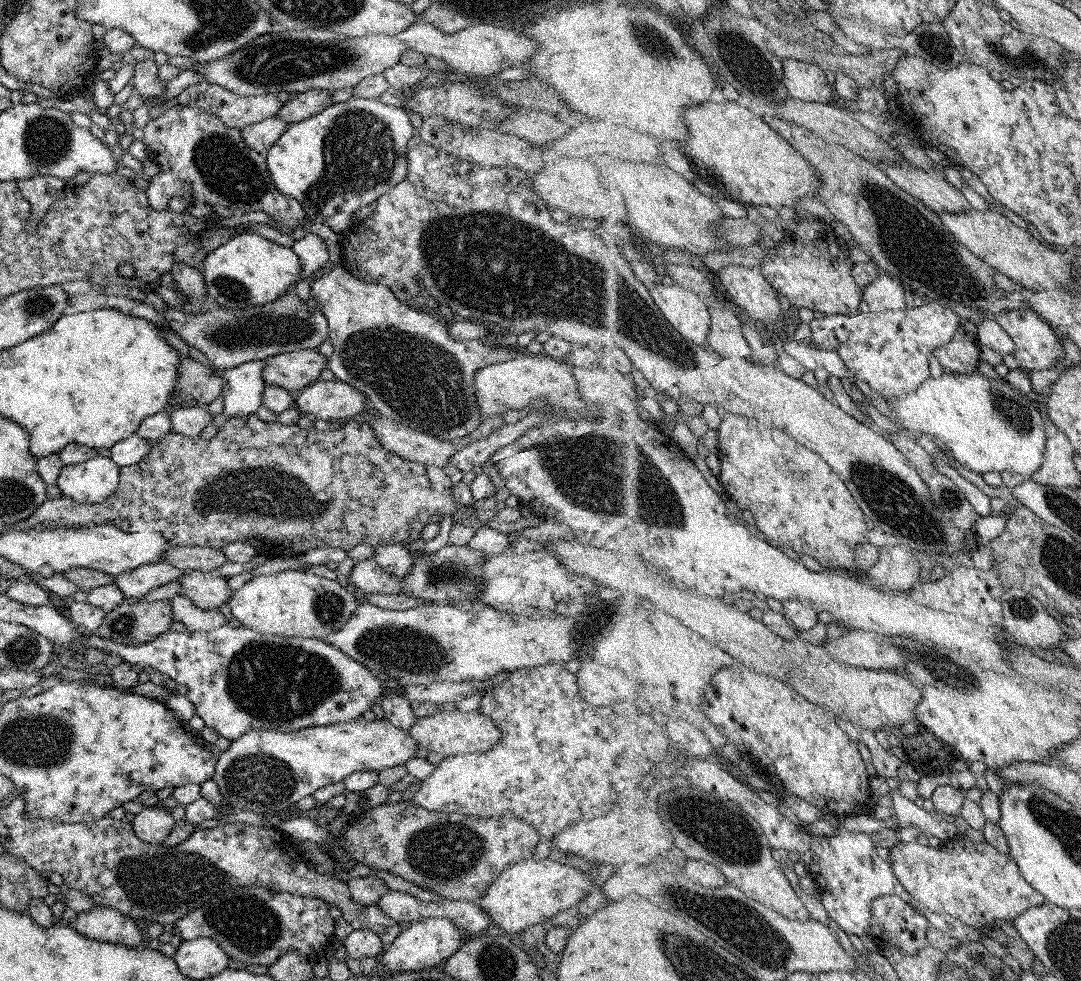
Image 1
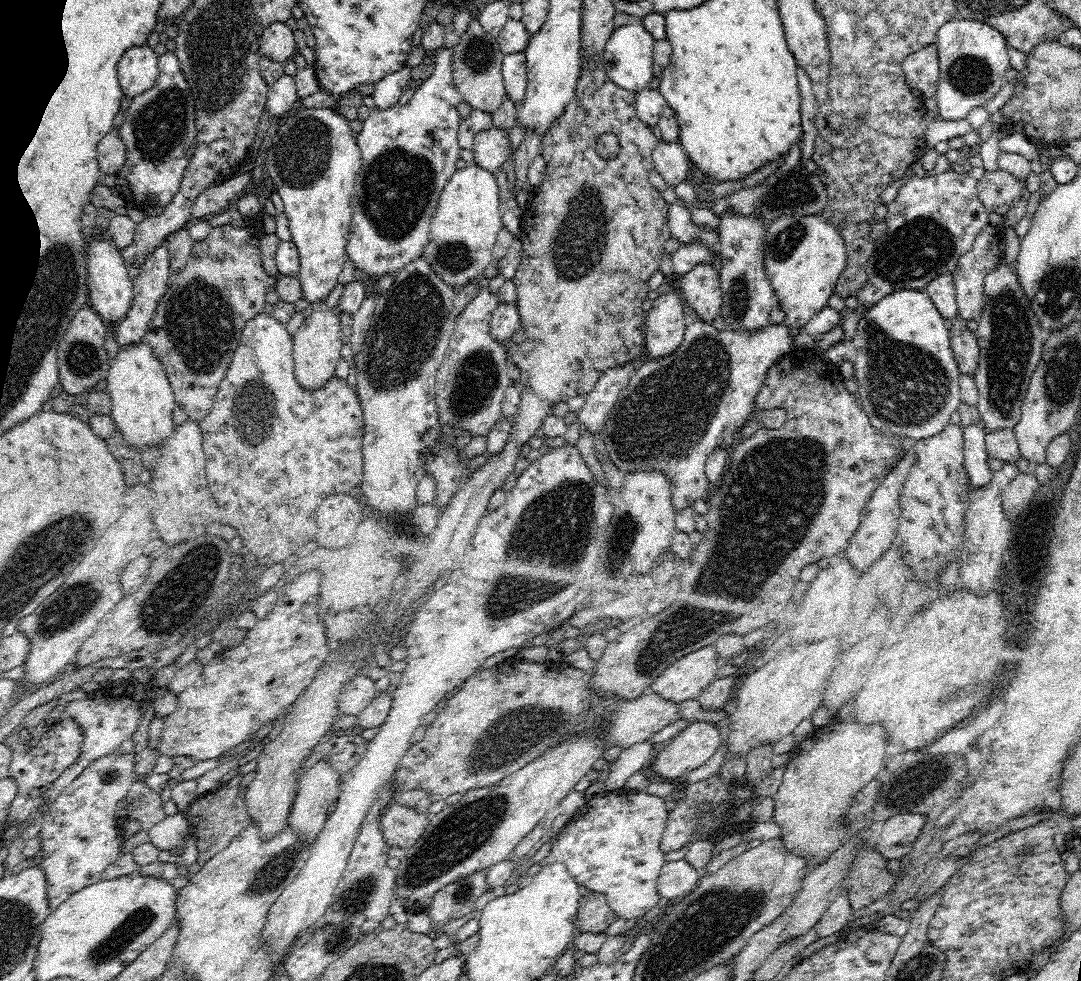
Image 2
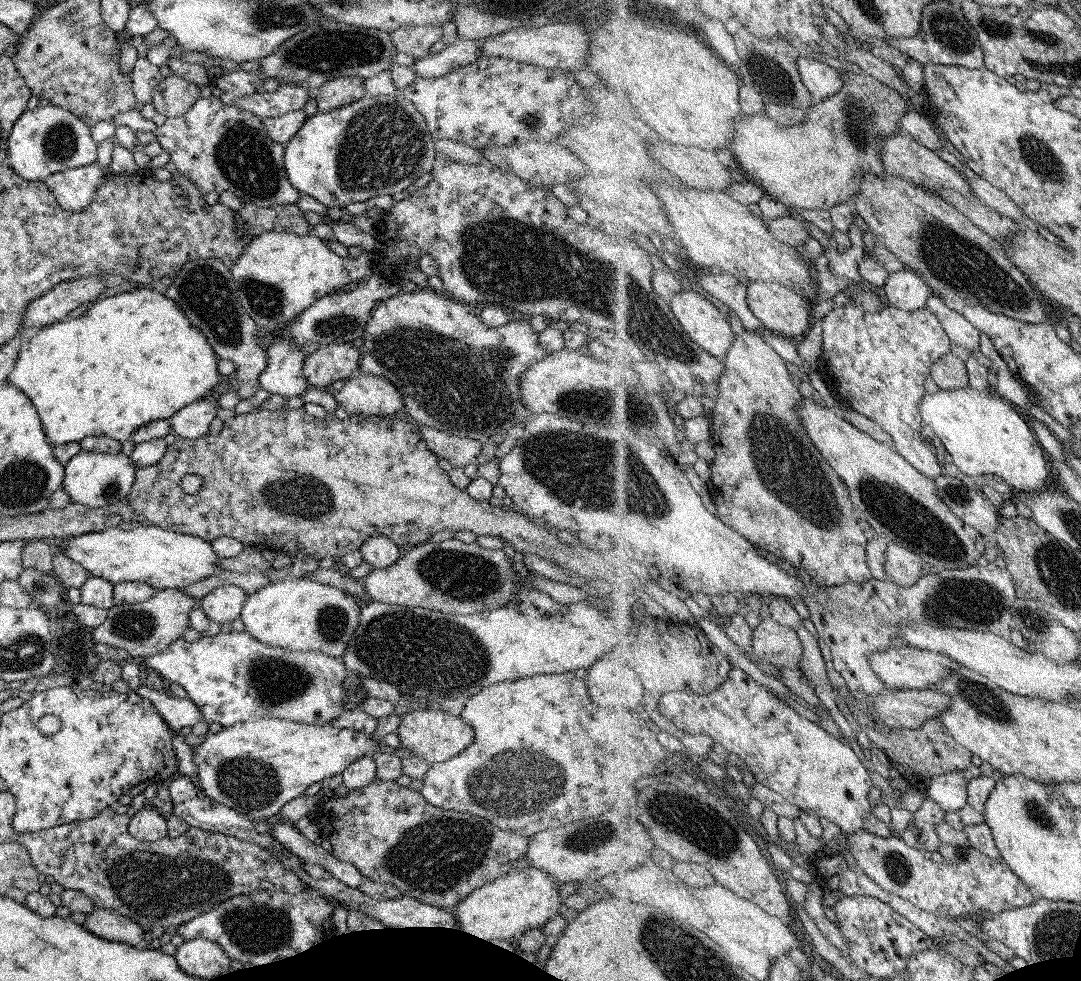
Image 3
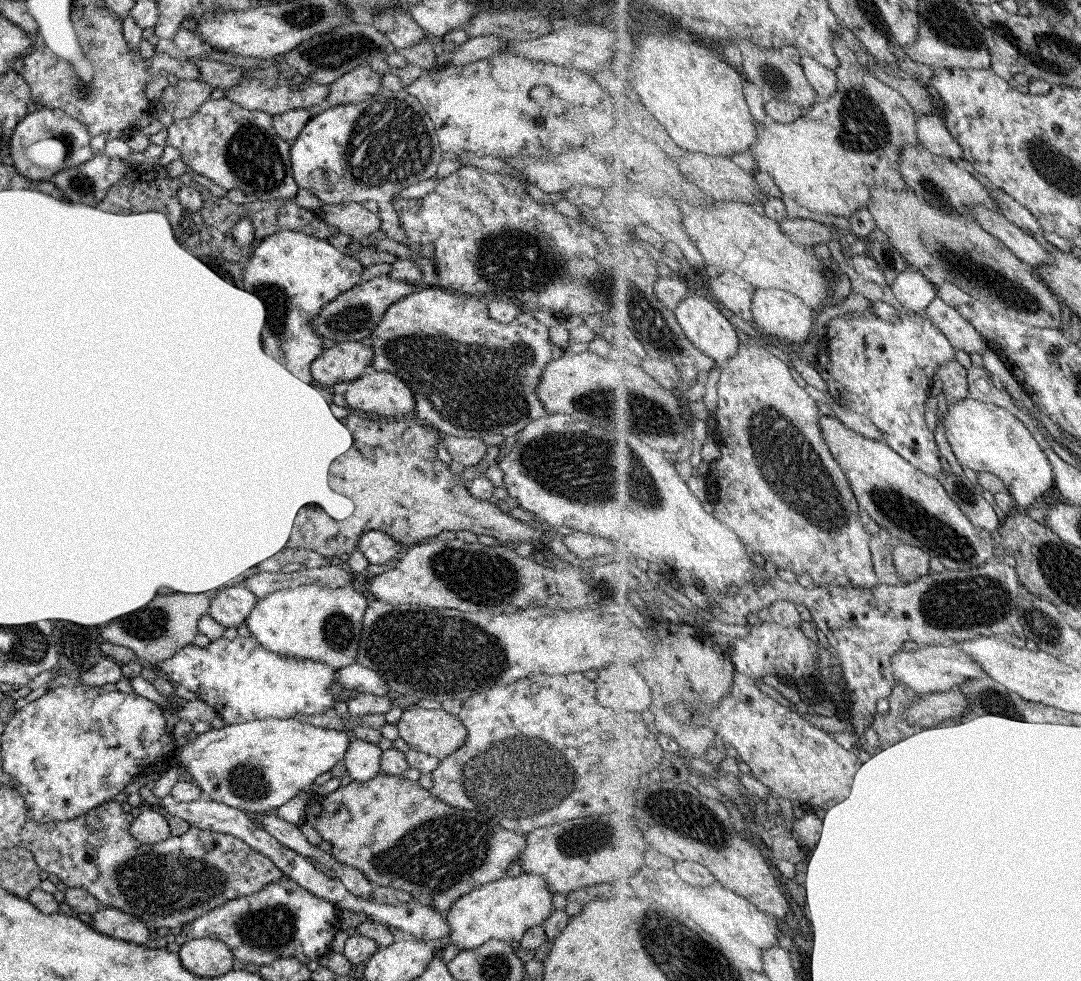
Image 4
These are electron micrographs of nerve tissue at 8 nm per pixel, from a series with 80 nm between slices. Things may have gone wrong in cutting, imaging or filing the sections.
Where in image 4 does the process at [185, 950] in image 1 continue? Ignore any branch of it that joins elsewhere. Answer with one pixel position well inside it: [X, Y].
[204, 957]

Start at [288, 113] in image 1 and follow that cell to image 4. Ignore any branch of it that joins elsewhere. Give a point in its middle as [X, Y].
[361, 83]

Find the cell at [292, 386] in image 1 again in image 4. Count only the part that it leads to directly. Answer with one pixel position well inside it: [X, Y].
[345, 363]

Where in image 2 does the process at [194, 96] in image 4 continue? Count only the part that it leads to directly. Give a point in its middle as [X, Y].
[996, 190]

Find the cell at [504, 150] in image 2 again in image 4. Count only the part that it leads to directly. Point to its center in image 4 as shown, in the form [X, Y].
[231, 608]

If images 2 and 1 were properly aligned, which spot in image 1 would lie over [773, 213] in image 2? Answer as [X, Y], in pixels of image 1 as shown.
[217, 312]

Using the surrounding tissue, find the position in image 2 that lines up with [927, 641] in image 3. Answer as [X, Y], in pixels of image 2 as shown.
[326, 845]

